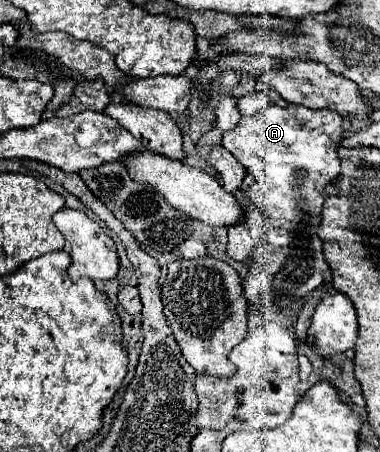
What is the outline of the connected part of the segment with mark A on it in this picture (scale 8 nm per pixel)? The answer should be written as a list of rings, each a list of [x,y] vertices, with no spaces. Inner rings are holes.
[[[267,105],[253,117],[241,117],[237,127],[223,133],[223,147],[245,167],[245,171],[255,179],[251,187],[245,189],[249,203],[257,205],[265,215],[267,233],[267,257],[253,257],[249,265],[249,275],[243,281],[243,295],[249,301],[249,309],[267,307],[287,307],[299,297],[317,289],[323,283],[323,271],[329,267],[323,257],[323,241],[317,235],[323,209],[323,189],[341,173],[341,163],[337,149],[341,145],[341,117],[333,109],[309,109],[301,105],[277,107]]]

